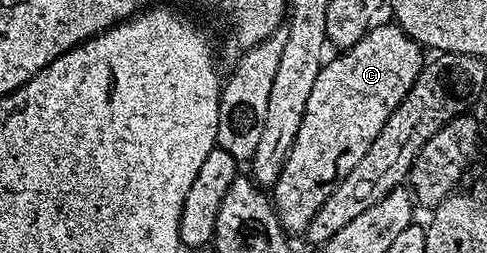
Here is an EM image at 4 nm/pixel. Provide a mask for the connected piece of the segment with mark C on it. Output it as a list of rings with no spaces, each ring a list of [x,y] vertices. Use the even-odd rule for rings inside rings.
[[[375,24],[355,46],[325,63],[318,74],[300,132],[272,187],[272,201],[287,235],[305,235],[312,218],[337,186],[363,159],[380,130],[420,76],[423,47],[411,40],[401,26]]]

